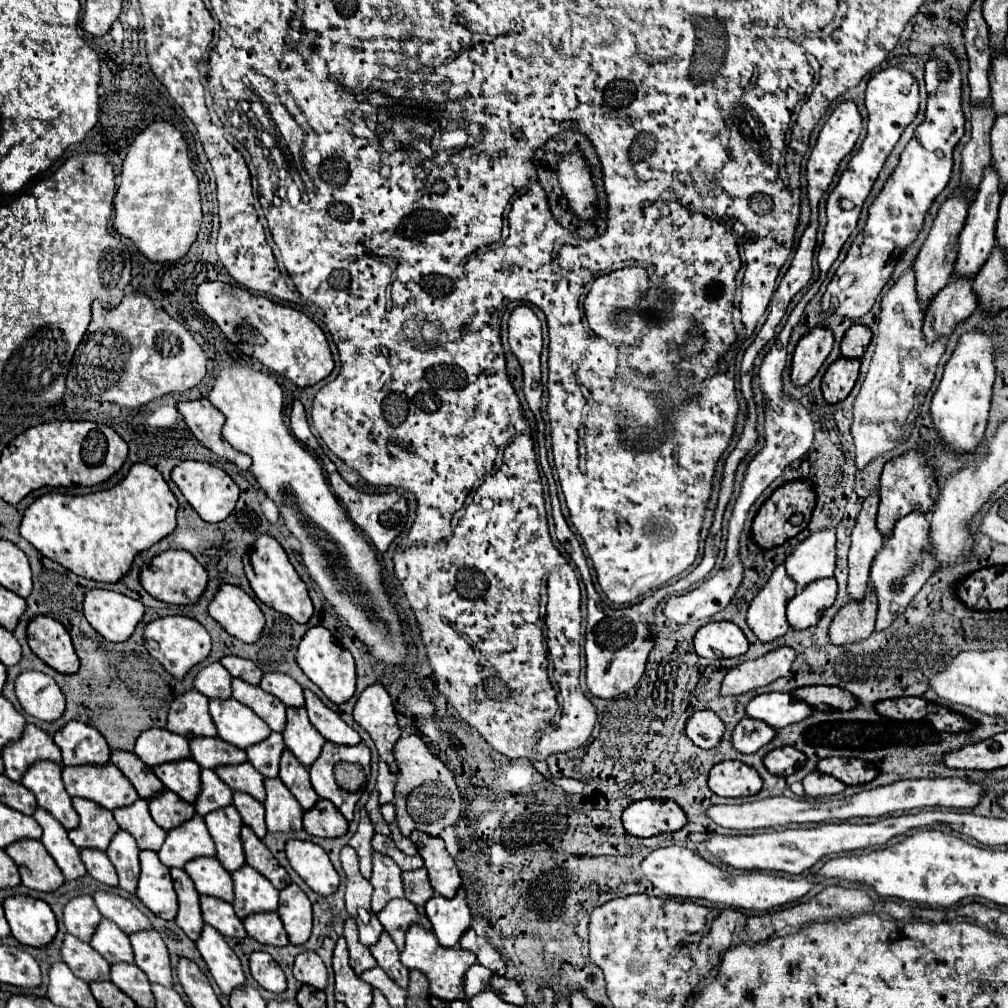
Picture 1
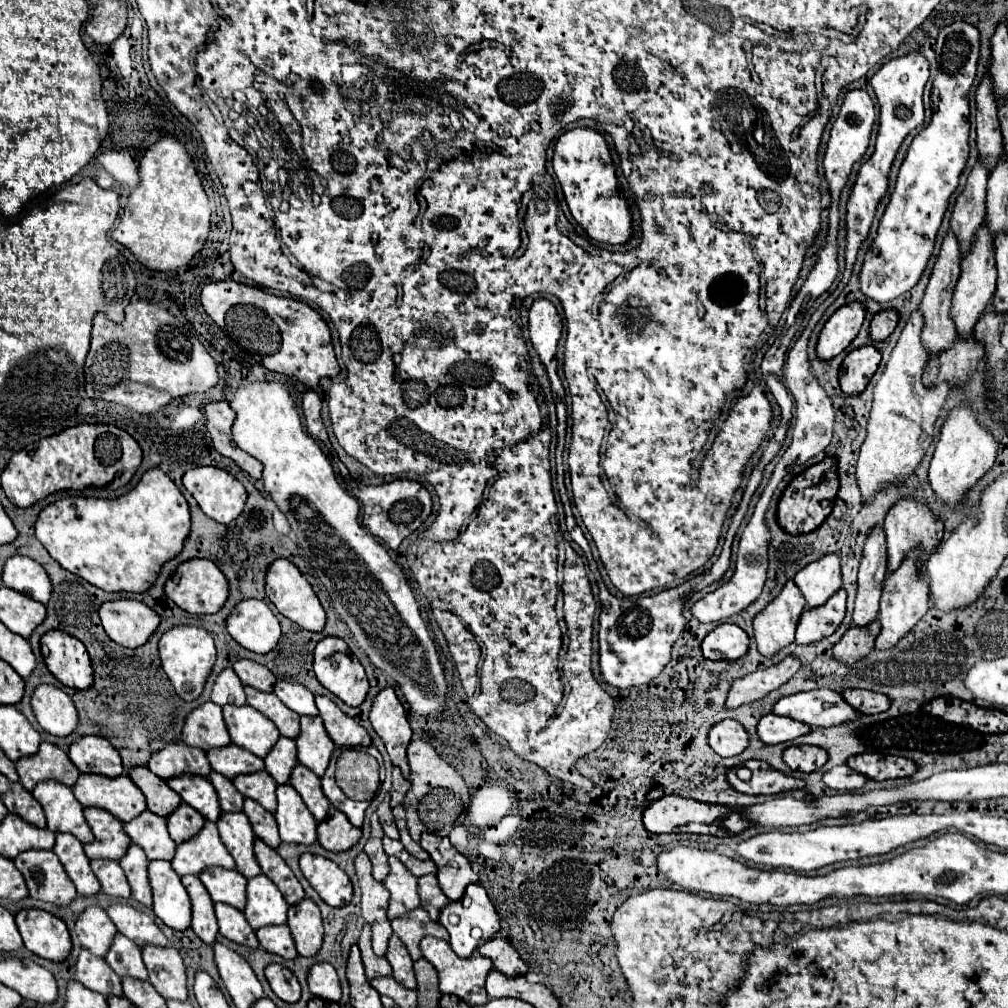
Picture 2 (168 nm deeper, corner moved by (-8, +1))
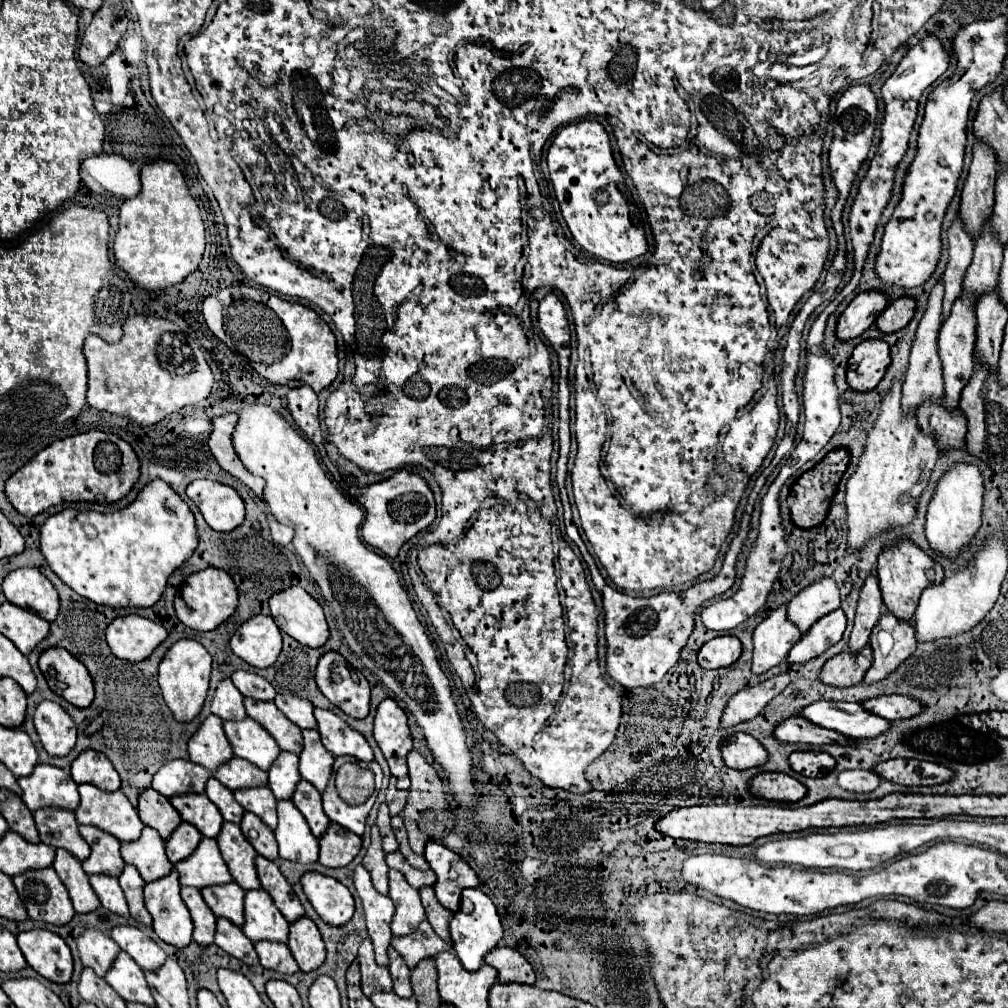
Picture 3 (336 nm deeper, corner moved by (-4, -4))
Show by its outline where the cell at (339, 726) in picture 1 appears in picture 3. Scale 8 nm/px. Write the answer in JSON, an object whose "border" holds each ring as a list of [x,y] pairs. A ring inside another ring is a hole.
{"border":[[[315,708],[315,718],[321,742],[333,756],[351,754],[357,760],[373,760],[373,750],[363,734],[345,724],[337,714],[333,714],[331,710]]]}

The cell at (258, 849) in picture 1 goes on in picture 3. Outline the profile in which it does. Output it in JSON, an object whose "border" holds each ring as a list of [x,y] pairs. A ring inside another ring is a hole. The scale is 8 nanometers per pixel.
{"border":[[[257,856],[255,866],[257,866],[259,880],[261,880],[261,888],[271,894],[273,902],[277,904],[281,914],[287,918],[287,922],[293,922],[293,920],[301,918],[305,914],[303,906],[301,906],[299,898],[295,896],[291,884],[285,880],[281,870],[277,868],[277,864],[263,858],[263,856]]]}

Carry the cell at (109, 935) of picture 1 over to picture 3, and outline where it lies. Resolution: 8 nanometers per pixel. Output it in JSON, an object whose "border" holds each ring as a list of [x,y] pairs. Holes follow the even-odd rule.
{"border":[[[119,952],[113,966],[105,974],[105,980],[123,1000],[155,1006],[143,970],[139,968],[139,964],[135,964],[135,960],[127,952]]]}

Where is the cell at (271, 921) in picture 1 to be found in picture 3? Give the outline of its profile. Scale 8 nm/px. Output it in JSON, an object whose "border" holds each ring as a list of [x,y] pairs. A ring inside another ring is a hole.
{"border":[[[257,942],[255,950],[259,954],[261,966],[269,970],[277,970],[283,974],[295,974],[299,970],[291,950],[283,942]]]}

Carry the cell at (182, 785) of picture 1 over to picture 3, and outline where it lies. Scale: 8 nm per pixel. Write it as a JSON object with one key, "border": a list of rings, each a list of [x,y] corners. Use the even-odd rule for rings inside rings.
{"border":[[[179,794],[179,796],[171,796],[169,802],[175,806],[181,818],[197,826],[203,836],[215,838],[219,834],[223,816],[219,816],[219,810],[207,798],[207,794]]]}

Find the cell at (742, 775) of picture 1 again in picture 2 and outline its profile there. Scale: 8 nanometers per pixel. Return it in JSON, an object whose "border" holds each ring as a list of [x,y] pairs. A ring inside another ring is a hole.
{"border":[[[753,759],[753,761],[747,761],[745,767],[749,767],[753,771],[753,777],[749,781],[741,781],[737,777],[737,767],[729,769],[729,773],[727,773],[727,779],[729,779],[731,787],[741,791],[741,793],[747,793],[747,795],[775,795],[775,793],[785,793],[785,791],[805,787],[803,779],[789,777],[789,775],[773,769],[765,761],[755,761]]]}

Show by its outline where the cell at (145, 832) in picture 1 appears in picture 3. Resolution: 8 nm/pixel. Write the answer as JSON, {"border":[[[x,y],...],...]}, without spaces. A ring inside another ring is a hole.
{"border":[[[145,826],[139,840],[121,842],[121,856],[127,864],[133,864],[145,882],[167,876],[173,870],[165,854],[165,840],[153,828]]]}

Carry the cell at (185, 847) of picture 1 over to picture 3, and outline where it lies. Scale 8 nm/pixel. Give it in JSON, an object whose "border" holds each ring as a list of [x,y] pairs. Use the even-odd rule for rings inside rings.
{"border":[[[201,838],[199,846],[187,860],[179,860],[173,864],[179,872],[181,886],[193,886],[193,888],[205,888],[213,884],[225,884],[231,882],[229,868],[225,860],[221,858],[221,852],[215,844],[215,838]]]}

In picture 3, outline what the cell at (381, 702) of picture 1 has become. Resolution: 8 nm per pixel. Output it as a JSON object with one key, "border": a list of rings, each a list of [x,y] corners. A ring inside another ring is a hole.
{"border":[[[385,698],[375,714],[375,740],[383,752],[383,756],[389,762],[391,774],[397,778],[399,788],[409,788],[409,776],[407,776],[407,764],[405,756],[411,750],[411,738],[409,738],[409,726],[405,712],[397,706],[393,698]]]}

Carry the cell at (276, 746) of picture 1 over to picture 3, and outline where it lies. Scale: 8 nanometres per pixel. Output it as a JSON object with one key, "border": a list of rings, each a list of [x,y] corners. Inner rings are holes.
{"border":[[[281,752],[273,766],[269,768],[269,788],[273,790],[275,798],[291,798],[295,792],[295,784],[301,780],[299,770],[297,770],[297,754],[291,752]]]}

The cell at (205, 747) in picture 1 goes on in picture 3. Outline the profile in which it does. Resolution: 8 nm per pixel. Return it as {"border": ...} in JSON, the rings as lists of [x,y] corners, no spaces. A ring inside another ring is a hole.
{"border":[[[233,756],[229,762],[221,764],[213,776],[227,788],[251,788],[251,786],[267,784],[267,772],[259,770],[251,762],[237,758],[237,756]]]}

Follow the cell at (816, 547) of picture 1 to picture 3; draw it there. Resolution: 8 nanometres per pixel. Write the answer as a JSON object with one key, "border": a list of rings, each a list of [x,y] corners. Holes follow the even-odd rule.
{"border":[[[823,576],[791,598],[791,602],[787,604],[787,616],[799,626],[801,632],[807,632],[813,622],[835,608],[839,608],[837,582],[833,580],[833,576]]]}

